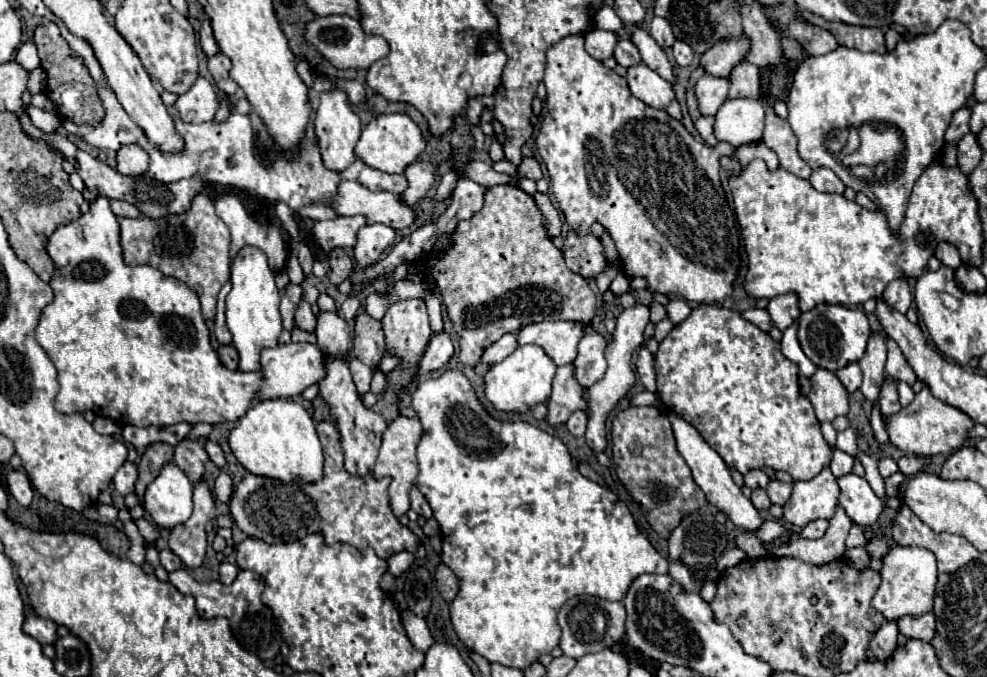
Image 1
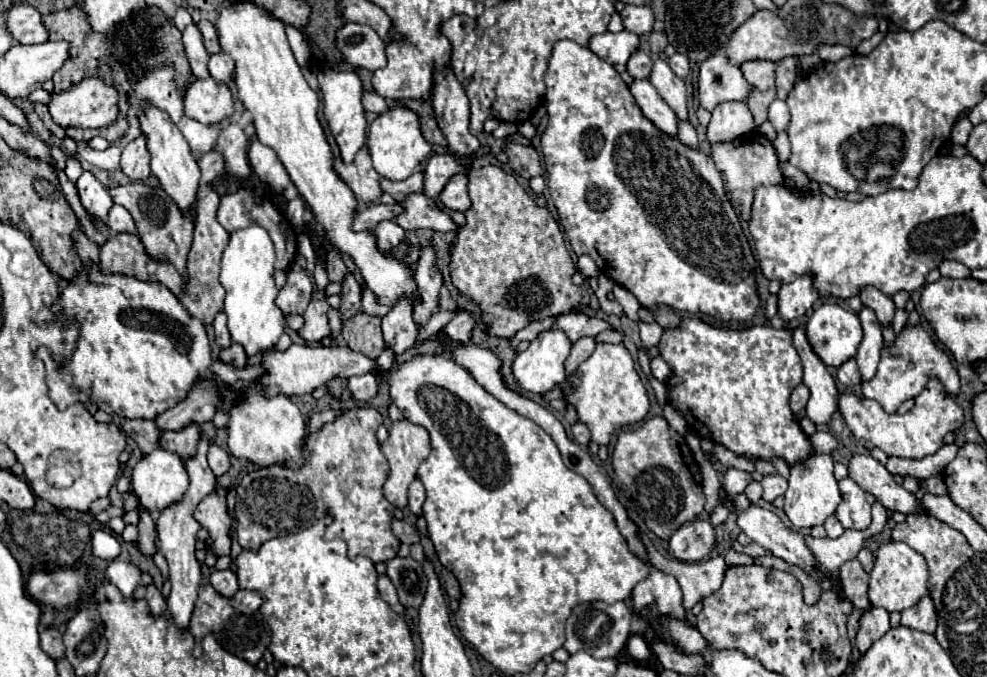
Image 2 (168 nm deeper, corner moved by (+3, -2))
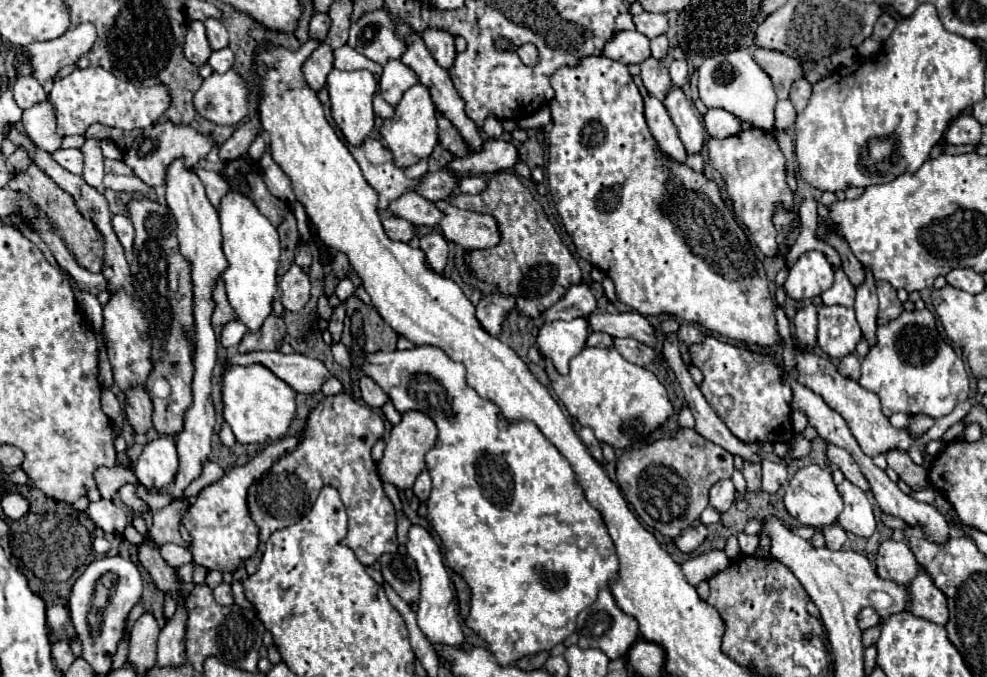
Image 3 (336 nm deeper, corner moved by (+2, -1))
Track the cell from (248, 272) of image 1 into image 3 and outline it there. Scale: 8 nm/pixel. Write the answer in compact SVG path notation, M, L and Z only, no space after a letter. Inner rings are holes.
M228 192L222 198L218 214L222 222L222 250L228 260L228 268L222 274L228 302L248 332L258 332L264 320L272 314L272 302L280 296L276 280L280 242L276 228L256 210L256 206L252 206L246 196L238 192Z

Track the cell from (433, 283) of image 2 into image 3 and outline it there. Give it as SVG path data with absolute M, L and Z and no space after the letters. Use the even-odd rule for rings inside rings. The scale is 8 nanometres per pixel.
M432 232L424 238L420 238L418 242L420 250L426 254L426 264L434 270L434 272L442 272L448 260L448 244L446 238L440 232Z

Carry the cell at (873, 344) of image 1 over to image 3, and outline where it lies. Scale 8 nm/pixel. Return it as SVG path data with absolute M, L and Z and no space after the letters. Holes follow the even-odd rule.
M866 270L866 282L864 286L856 288L856 302L854 302L854 310L856 310L856 320L862 328L862 334L866 338L866 342L870 346L876 344L876 316L878 316L878 298L876 298L876 286L874 286L874 278L872 272Z

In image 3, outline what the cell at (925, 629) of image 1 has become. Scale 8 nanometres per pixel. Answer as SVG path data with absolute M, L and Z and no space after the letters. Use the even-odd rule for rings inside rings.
M920 570L920 574L914 578L914 586L910 584L908 612L918 618L940 624L940 626L944 626L948 622L946 598L940 590L936 590L936 586L932 586L932 580L928 578L928 574L924 570Z

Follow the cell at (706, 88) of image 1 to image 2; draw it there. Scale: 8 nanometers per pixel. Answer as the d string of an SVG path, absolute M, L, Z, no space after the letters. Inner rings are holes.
M725 53L707 57L699 71L699 101L701 107L713 111L725 101L745 101L753 87L743 77L739 65L733 65Z

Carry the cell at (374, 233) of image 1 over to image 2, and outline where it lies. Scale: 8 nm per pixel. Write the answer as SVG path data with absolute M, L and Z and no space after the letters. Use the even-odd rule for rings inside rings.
M383 221L373 231L377 235L377 243L381 251L391 251L405 241L405 229L399 227L395 221Z

